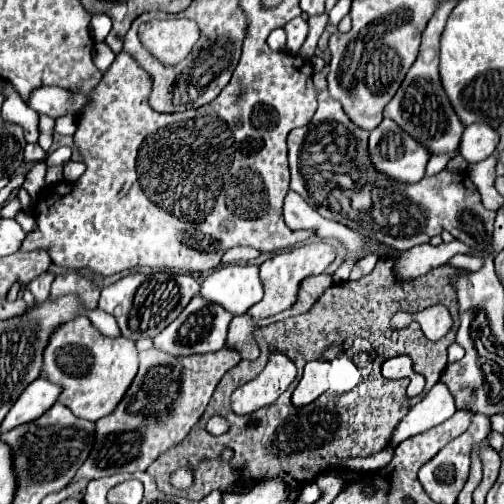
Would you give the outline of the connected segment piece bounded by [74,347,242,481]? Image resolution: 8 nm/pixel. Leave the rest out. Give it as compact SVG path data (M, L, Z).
M148 349L140 351L140 371L136 379L132 381L128 393L116 407L116 411L96 423L96 443L92 447L92 453L88 461L80 467L74 481L80 477L86 479L100 479L114 473L134 473L134 471L146 471L152 461L156 461L164 451L178 445L188 431L198 423L202 413L206 411L206 405L212 399L212 393L226 371L236 367L242 361L240 353L236 349L220 349L216 353L206 355L192 355L192 357L172 357L168 353L160 353L160 349Z

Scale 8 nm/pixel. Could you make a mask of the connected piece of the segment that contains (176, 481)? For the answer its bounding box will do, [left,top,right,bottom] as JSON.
[170,467,194,489]

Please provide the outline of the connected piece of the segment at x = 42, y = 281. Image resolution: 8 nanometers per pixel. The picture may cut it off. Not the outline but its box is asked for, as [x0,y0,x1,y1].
[28,273,56,301]

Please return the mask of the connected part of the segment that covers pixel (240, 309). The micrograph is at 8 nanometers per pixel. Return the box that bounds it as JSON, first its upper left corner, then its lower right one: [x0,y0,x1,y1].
[200,263,264,315]

